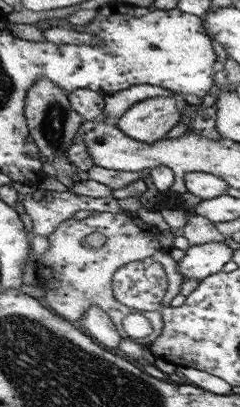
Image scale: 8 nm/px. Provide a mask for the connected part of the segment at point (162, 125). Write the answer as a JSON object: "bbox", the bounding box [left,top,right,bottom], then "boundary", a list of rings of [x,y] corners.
{"bbox":[115,95,187,143],"boundary":[[[178,95],[149,97],[135,102],[121,114],[115,126],[127,137],[139,143],[151,143],[165,138],[166,133],[178,123],[181,108],[187,104]]]}

